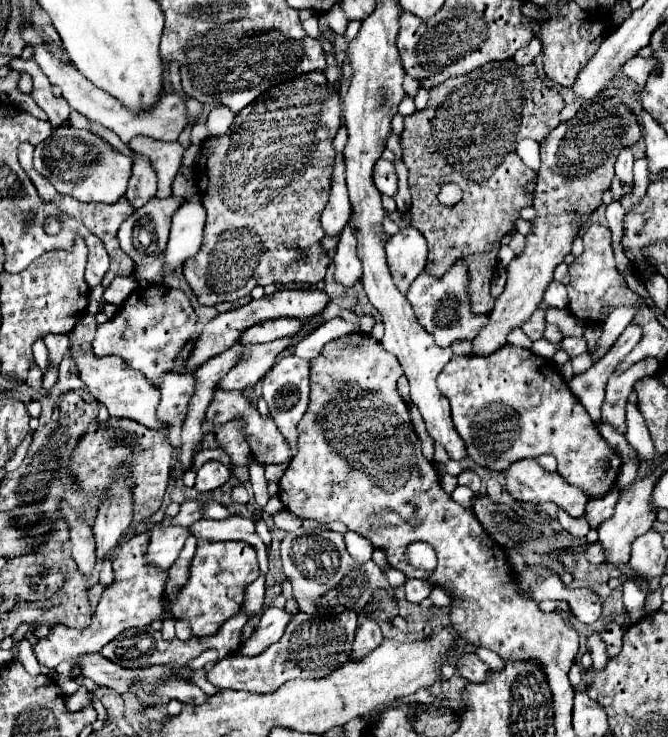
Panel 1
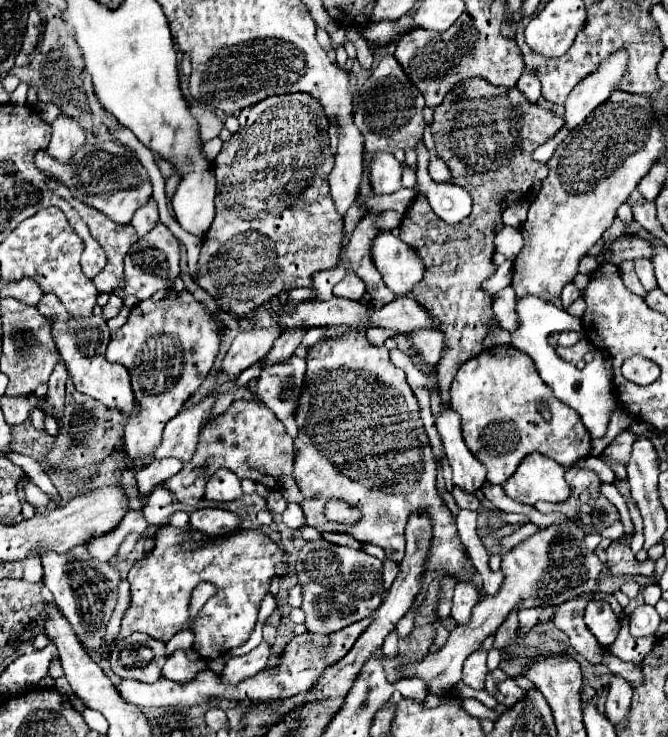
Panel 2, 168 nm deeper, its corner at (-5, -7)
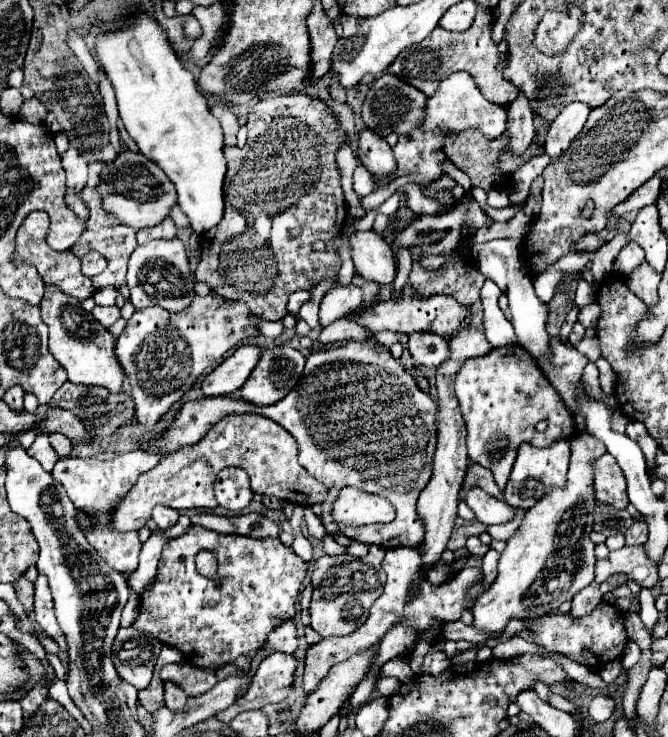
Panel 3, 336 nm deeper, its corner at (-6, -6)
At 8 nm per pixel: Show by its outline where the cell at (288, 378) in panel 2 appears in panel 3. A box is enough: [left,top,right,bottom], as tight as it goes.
[241,345,305,405]

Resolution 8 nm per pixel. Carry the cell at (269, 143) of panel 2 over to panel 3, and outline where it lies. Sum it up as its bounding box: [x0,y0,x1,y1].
[195,93,347,321]

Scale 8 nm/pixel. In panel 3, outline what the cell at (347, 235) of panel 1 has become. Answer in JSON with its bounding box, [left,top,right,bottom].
[319,285,363,327]

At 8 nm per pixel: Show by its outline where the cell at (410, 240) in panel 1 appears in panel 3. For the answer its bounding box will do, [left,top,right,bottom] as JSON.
[349,231,395,285]

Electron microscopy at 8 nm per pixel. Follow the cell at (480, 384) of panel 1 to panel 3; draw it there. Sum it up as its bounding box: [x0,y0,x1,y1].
[455,345,575,489]

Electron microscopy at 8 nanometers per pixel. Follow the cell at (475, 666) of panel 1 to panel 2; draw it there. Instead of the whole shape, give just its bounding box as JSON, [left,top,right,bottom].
[486,670,524,708]

